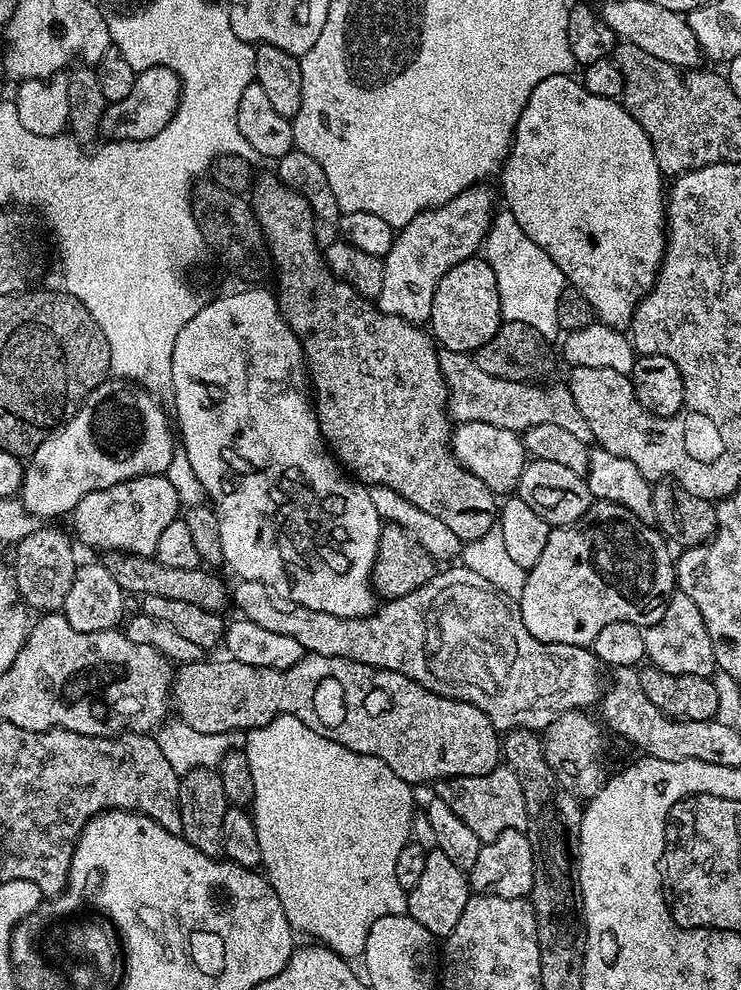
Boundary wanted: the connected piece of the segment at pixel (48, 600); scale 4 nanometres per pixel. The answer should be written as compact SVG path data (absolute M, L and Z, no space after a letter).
M38 526L34 534L22 538L19 544L15 545L14 583L19 599L23 600L33 613L60 612L66 602L66 594L70 591L70 582L74 582L78 559L76 560L76 552L72 549L73 537L65 532L60 528Z

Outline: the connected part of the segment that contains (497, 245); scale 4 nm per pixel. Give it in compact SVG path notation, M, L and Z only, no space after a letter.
M506 210L493 215L482 245L482 256L494 270L494 278L498 278L501 317L504 320L526 322L526 326L534 326L534 330L538 330L538 334L542 334L549 342L555 341L555 336L559 337L562 332L558 326L557 307L566 281L554 258L550 258L550 254L546 254L538 242L526 238L514 214Z

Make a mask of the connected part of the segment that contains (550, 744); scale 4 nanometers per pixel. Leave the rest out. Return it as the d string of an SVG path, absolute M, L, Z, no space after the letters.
M584 710L575 712L563 712L543 729L544 757L554 770L558 782L570 795L577 798L590 798L598 794L598 790L604 784L606 771L604 772L604 736L600 733L601 725L588 717Z

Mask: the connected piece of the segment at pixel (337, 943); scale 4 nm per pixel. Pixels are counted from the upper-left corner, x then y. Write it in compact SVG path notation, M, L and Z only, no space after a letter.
M279 716L271 720L266 726L251 729L247 733L248 745L246 751L250 762L250 778L254 778L254 794L250 805L250 815L254 826L258 830L258 846L260 847L260 863L263 875L272 885L274 894L278 894L278 902L282 902L282 910L290 922L290 926L297 933L305 932L313 936L313 941L323 947L332 949L339 956L345 958L363 957L366 938L370 934L370 926L378 922L383 916L402 916L408 911L406 889L398 886L398 874L394 874L394 866L398 866L398 854L402 854L402 846L410 843L412 835L412 808L413 785L407 784L386 762L377 756L363 756L351 752L348 748L337 744L335 739L318 734L310 726L303 724L297 716Z

